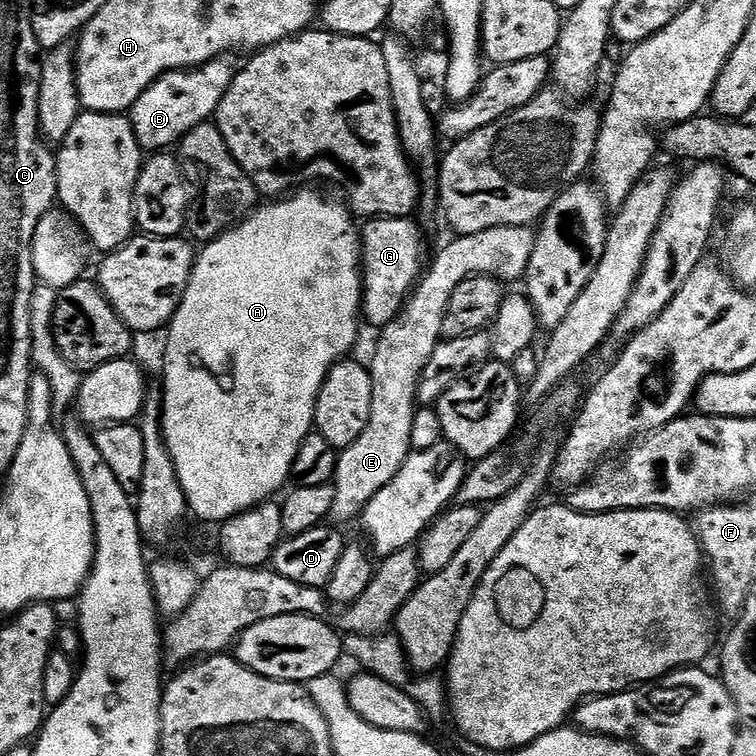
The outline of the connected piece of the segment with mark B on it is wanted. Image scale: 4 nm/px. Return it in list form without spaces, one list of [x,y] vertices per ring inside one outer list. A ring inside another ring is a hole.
[[[217,58],[198,68],[167,72],[141,94],[130,110],[130,119],[145,153],[155,154],[171,149],[171,144],[172,147],[179,145],[180,139],[194,130],[194,126],[209,123],[215,117],[226,90],[237,74],[230,61],[228,58]]]

